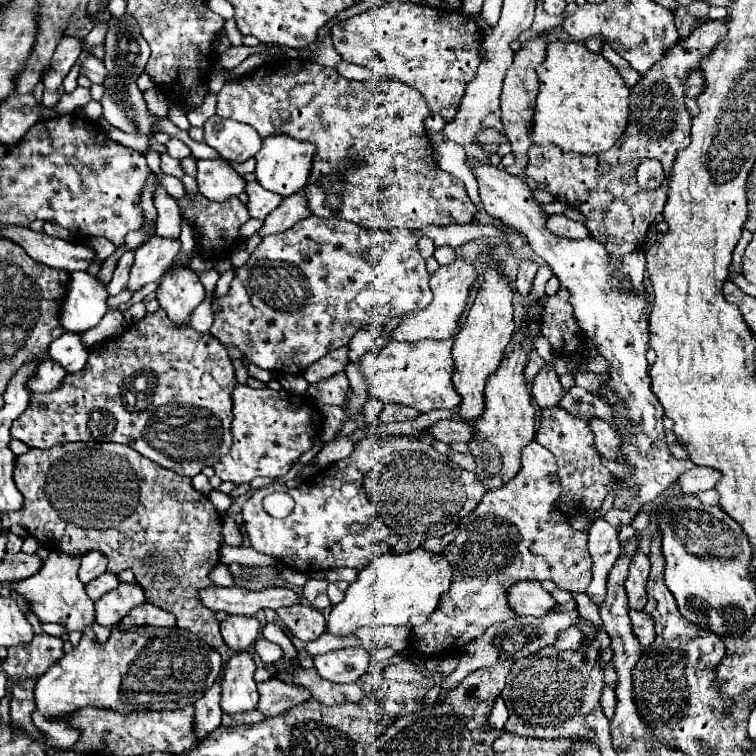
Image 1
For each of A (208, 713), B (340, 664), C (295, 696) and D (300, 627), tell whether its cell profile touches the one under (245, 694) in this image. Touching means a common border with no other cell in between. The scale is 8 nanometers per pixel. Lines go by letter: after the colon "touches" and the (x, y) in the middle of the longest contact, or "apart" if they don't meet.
A: touches (220, 698)
B: apart
C: touches (258, 695)
D: apart

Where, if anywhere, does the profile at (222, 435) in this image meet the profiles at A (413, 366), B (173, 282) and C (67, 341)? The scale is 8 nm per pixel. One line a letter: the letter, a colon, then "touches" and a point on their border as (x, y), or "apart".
A: apart
B: touches (171, 320)
C: touches (70, 372)

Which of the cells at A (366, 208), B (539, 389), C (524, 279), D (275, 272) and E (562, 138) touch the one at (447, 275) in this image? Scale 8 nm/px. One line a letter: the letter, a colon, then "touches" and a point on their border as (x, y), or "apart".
A: apart
B: apart
C: apart
D: touches (429, 302)
E: apart

